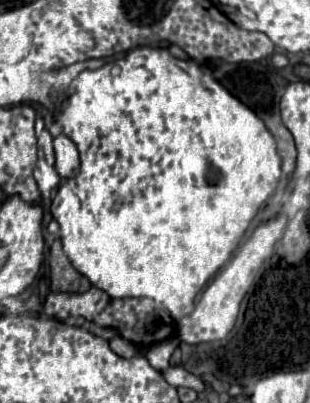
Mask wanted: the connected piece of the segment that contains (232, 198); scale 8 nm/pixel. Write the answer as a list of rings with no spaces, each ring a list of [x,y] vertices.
[[[140,46],[128,52],[124,58],[108,62],[98,70],[82,70],[66,90],[64,102],[58,108],[58,118],[62,114],[62,132],[72,138],[80,152],[80,174],[66,180],[52,200],[50,212],[60,224],[60,240],[64,254],[72,266],[86,276],[92,286],[104,290],[112,298],[152,298],[162,304],[168,314],[178,322],[188,316],[194,308],[196,294],[206,286],[206,282],[226,264],[228,256],[238,248],[242,234],[252,224],[254,216],[266,206],[268,198],[274,194],[282,180],[282,160],[278,156],[276,140],[266,128],[266,124],[252,112],[244,102],[232,96],[222,84],[202,84],[202,72],[194,60],[180,60],[170,56],[166,48]]]

